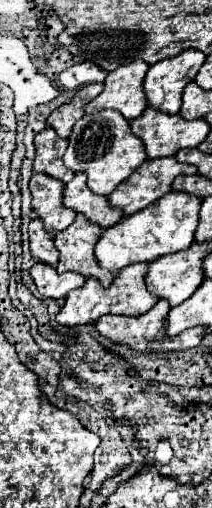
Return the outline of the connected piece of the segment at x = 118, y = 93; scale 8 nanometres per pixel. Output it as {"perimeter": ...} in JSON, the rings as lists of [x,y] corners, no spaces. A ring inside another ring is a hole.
{"perimeter":[[[140,59],[118,67],[116,71],[110,71],[104,81],[104,91],[90,101],[84,111],[96,113],[104,109],[116,109],[124,115],[126,121],[132,121],[142,115],[142,111],[148,107],[146,95],[142,91],[142,81],[148,71],[148,65]]]}

